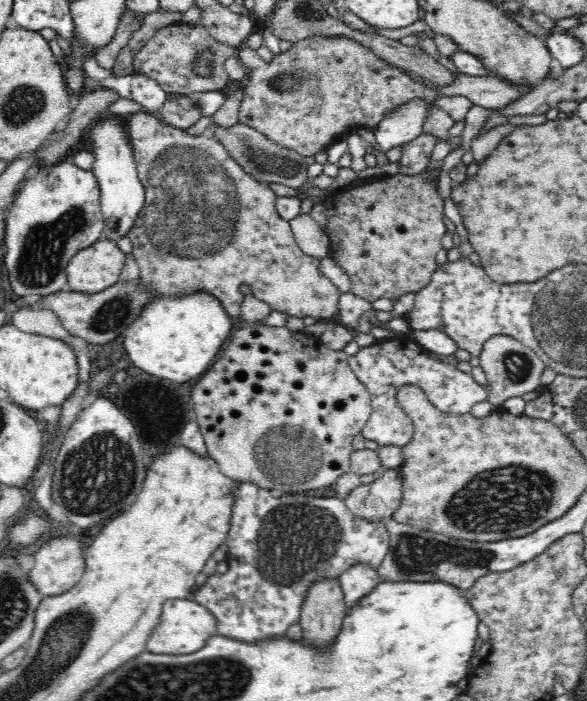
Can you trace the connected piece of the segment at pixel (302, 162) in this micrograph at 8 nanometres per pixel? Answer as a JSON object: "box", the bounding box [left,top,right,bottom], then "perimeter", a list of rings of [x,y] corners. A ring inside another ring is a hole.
{"box":[207,123,308,188],"perimeter":[[[237,123],[231,128],[222,128],[212,125],[208,128],[207,134],[214,136],[222,145],[226,147],[230,156],[234,158],[240,166],[250,176],[259,181],[278,182],[291,186],[292,188],[302,188],[308,180],[308,164],[306,157],[295,150],[288,150],[281,144],[268,139],[264,134],[252,129],[244,124]]]}

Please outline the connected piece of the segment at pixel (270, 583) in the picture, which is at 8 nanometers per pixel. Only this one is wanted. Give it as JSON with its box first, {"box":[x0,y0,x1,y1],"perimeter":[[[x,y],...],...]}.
{"box":[194,483,390,642],"perimeter":[[[240,483],[233,492],[232,514],[230,519],[230,530],[226,535],[225,545],[228,547],[228,572],[225,574],[215,574],[202,586],[194,589],[195,602],[206,606],[211,614],[214,614],[216,625],[218,625],[218,635],[233,638],[240,642],[262,642],[270,638],[284,636],[292,624],[298,624],[301,616],[302,604],[306,598],[306,592],[312,585],[320,579],[339,578],[346,570],[355,565],[368,565],[376,570],[381,566],[382,560],[387,556],[389,550],[390,536],[386,525],[382,522],[370,522],[365,518],[357,517],[344,504],[339,496],[335,497],[308,497],[303,494],[284,495],[280,498],[268,494],[265,489],[252,483]]]}

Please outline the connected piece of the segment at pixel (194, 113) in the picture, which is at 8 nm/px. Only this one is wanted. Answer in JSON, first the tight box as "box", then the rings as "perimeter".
{"box":[159,94,201,130],"perimeter":[[[168,94],[159,116],[164,123],[186,130],[194,126],[201,117],[201,108],[198,108],[197,104],[198,98],[195,94]]]}

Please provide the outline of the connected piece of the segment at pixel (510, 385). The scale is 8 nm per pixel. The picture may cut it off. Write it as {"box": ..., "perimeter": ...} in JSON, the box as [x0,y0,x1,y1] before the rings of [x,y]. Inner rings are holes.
{"box":[478,335,547,407],"perimeter":[[[497,335],[490,338],[482,346],[482,352],[478,357],[487,378],[487,383],[483,385],[488,395],[487,401],[495,407],[502,405],[507,398],[522,396],[542,387],[540,376],[547,365],[536,354],[535,349],[522,345],[510,336]]]}

